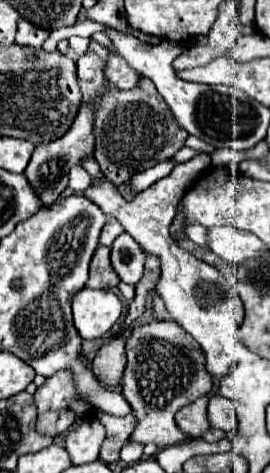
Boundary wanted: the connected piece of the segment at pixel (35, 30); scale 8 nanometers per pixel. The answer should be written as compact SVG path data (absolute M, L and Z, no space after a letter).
M18 19L18 33L16 33L16 43L18 45L28 45L34 49L40 49L42 43L48 39L50 31L42 31L42 27L34 27L34 23L26 19Z

